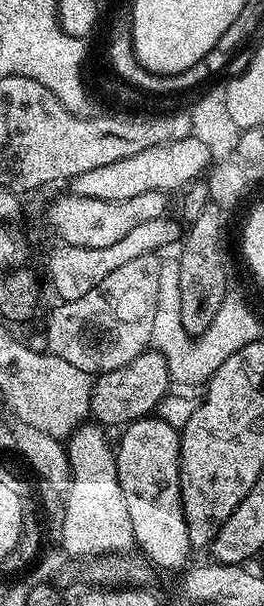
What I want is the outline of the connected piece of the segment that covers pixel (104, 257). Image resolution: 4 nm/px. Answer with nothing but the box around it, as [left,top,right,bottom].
[49,215,183,302]

